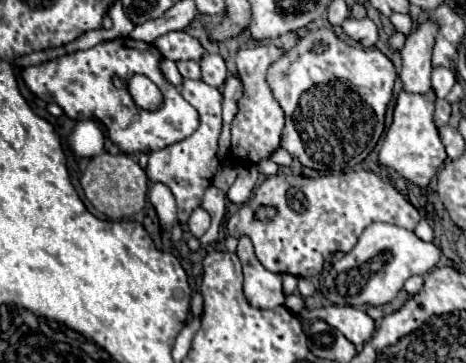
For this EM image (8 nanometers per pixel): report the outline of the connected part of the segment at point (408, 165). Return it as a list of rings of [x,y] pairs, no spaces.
[[[405,91],[399,93],[395,111],[393,111],[393,123],[389,127],[389,133],[383,139],[383,147],[379,151],[379,163],[393,167],[401,177],[427,187],[433,175],[441,169],[441,165],[447,159],[445,147],[439,139],[437,127],[433,123],[433,101],[435,95],[409,95]]]

